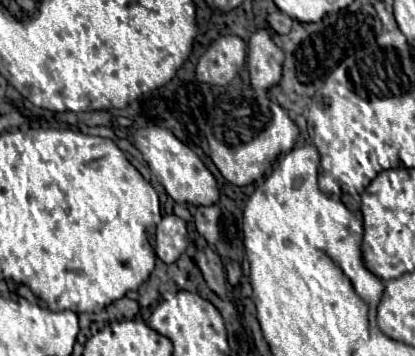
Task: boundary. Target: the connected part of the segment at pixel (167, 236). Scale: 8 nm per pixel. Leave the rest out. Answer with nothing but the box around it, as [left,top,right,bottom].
[155,215,187,263]

